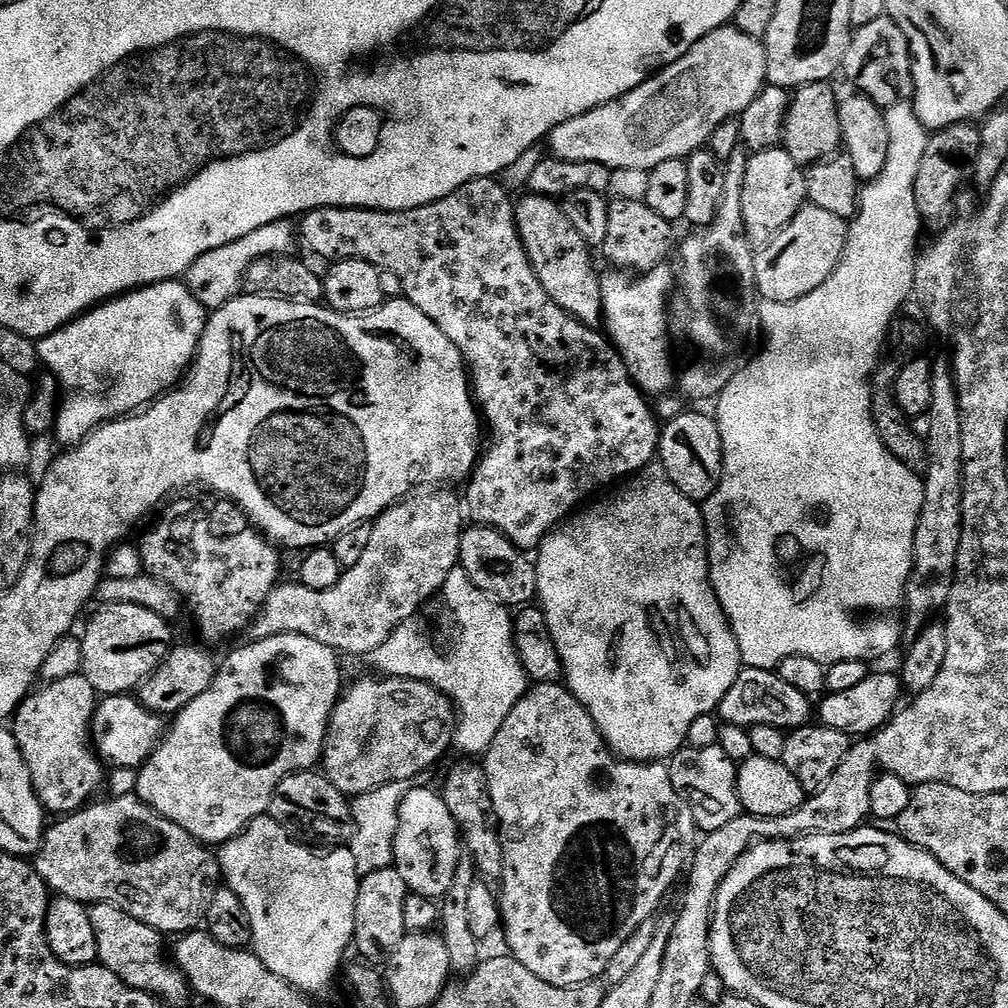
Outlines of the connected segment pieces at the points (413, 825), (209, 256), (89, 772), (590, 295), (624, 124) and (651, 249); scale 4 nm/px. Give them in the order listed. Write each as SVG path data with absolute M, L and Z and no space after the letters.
M412 787L405 791L398 810L398 830L392 858L409 893L425 896L428 900L442 898L448 893L462 858L462 841L454 818L439 791Z
M286 219L275 220L252 231L251 234L246 234L246 238L238 238L226 246L218 246L218 250L210 250L202 254L189 266L186 283L190 294L194 294L194 298L198 298L198 302L206 310L221 308L226 302L241 295L246 284L248 268L255 260L261 260L267 256L289 255L295 244L298 244L297 229L291 219Z
M83 674L62 678L53 684L45 683L43 687L40 693L37 691L25 696L14 713L10 731L16 737L20 753L30 772L33 790L36 791L36 797L39 798L45 813L71 814L85 807L93 799L91 796L99 790L100 783L103 785L106 780L105 765L98 759L90 743L92 715L96 712L98 693Z
M531 194L521 196L524 197L514 204L516 229L542 290L546 290L553 302L581 324L599 325L604 311L600 276L592 269L593 253L588 244L582 242L578 230L570 226L563 207L555 199Z
M734 26L719 28L718 30L714 30L710 34L703 36L689 52L682 54L682 58L678 58L678 62L668 64L664 68L661 68L659 72L649 76L643 84L639 84L634 90L630 90L627 94L620 97L619 100L611 100L609 104L598 106L594 110L590 110L578 118L570 118L570 122L562 122L562 126L555 128L551 134L551 155L558 160L604 164L607 168L613 170L617 168L643 168L645 170L651 170L667 160L684 160L691 156L693 152L701 151L701 149L707 145L710 137L714 134L714 130L718 130L718 126L722 126L722 122L739 117L740 113L746 110L746 106L750 106L750 102L754 102L754 98L758 98L758 94L766 86L767 79L768 59L764 53L763 43L754 38L750 38L748 34L742 34Z
M613 199L609 203L610 219L608 219L606 242L602 249L602 255L612 263L613 269L619 270L625 274L643 274L661 267L665 263L664 260L668 256L668 251L673 251L674 240L672 244L672 228L673 221L662 218L662 214L654 214L654 210L650 210L650 206L644 201L626 202L625 200Z

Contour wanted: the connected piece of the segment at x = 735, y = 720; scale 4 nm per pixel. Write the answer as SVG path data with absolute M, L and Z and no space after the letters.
M744 668L740 677L736 679L736 684L730 686L728 696L720 703L718 716L725 724L733 724L739 728L749 729L754 724L762 726L774 726L785 730L795 730L805 727L808 720L809 697L802 694L802 690L794 690L794 686L789 686L787 682L782 682L782 678L775 672L766 668Z

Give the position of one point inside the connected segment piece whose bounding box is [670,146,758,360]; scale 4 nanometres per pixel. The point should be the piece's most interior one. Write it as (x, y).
(717, 277)

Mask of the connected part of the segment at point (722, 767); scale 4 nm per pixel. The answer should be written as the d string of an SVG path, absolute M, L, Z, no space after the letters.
M719 744L706 746L706 750L694 750L685 746L675 756L671 757L670 763L667 765L668 777L678 794L678 798L682 798L682 802L690 810L697 829L701 833L707 834L718 830L722 826L726 826L726 822L734 822L734 818L741 815L742 809L736 789L737 767L737 761L726 758L726 750L722 750Z

